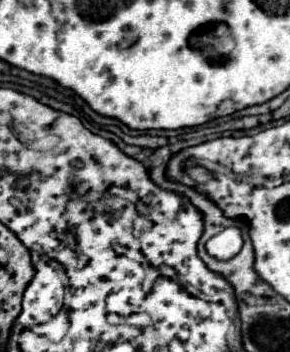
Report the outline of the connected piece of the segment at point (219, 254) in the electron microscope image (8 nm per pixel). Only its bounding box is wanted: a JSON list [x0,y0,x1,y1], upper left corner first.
[205,228,243,260]

